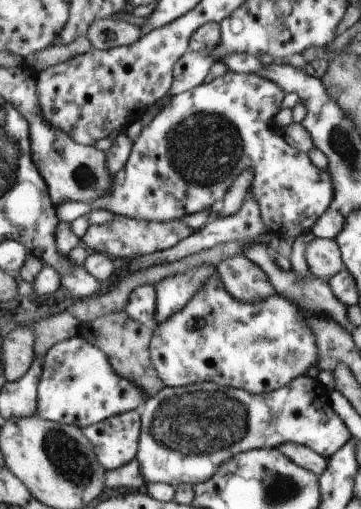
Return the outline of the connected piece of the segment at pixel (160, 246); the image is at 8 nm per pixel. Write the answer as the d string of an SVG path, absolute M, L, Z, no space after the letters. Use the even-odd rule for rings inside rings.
M118 215L112 222L102 225L91 225L83 238L78 238L72 231L72 222L61 222L58 228L58 248L62 254L70 256L72 251L80 244L86 244L91 250L96 252L105 252L115 258L132 258L149 255L155 252L162 252L180 242L194 236L196 230L184 219L176 219L168 222L158 222L142 219L133 219Z

